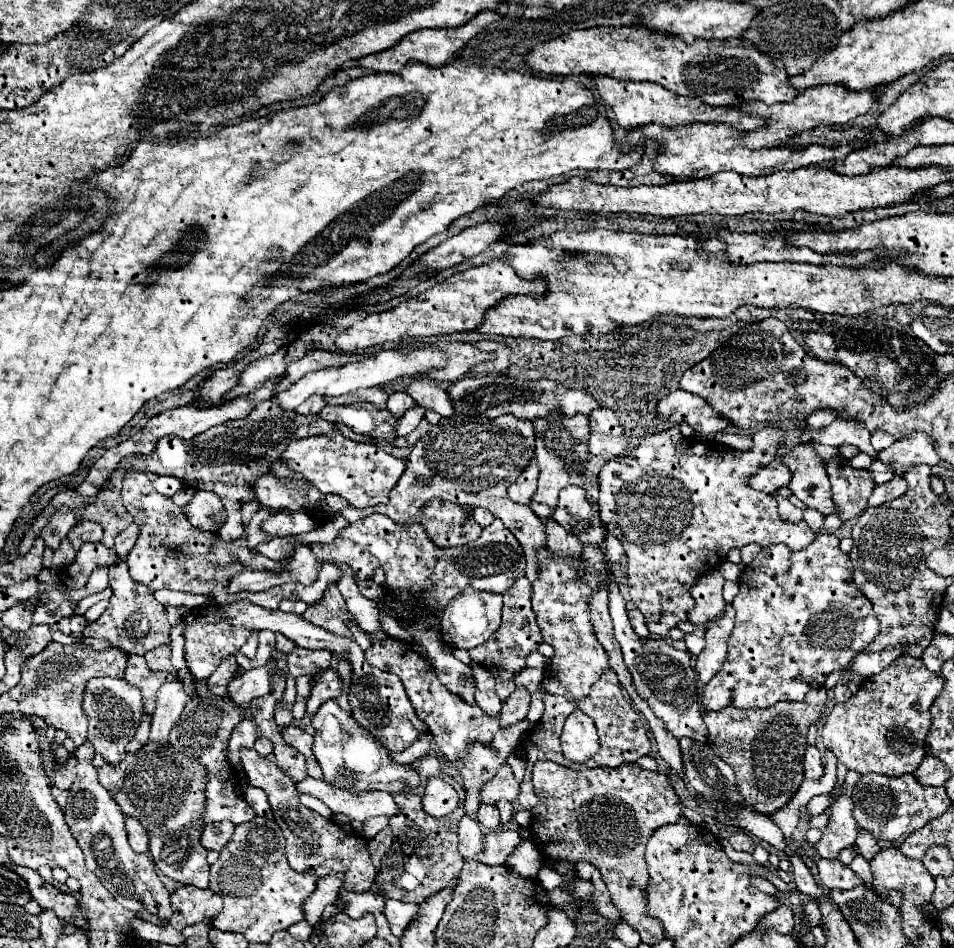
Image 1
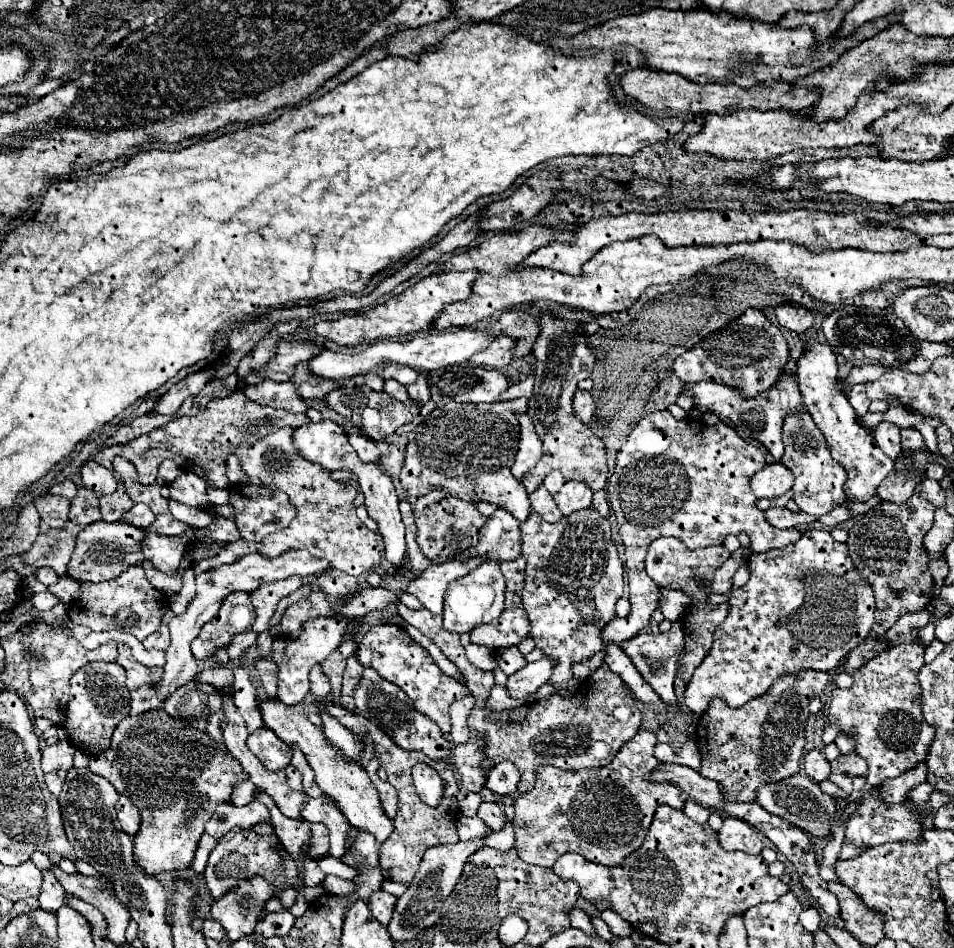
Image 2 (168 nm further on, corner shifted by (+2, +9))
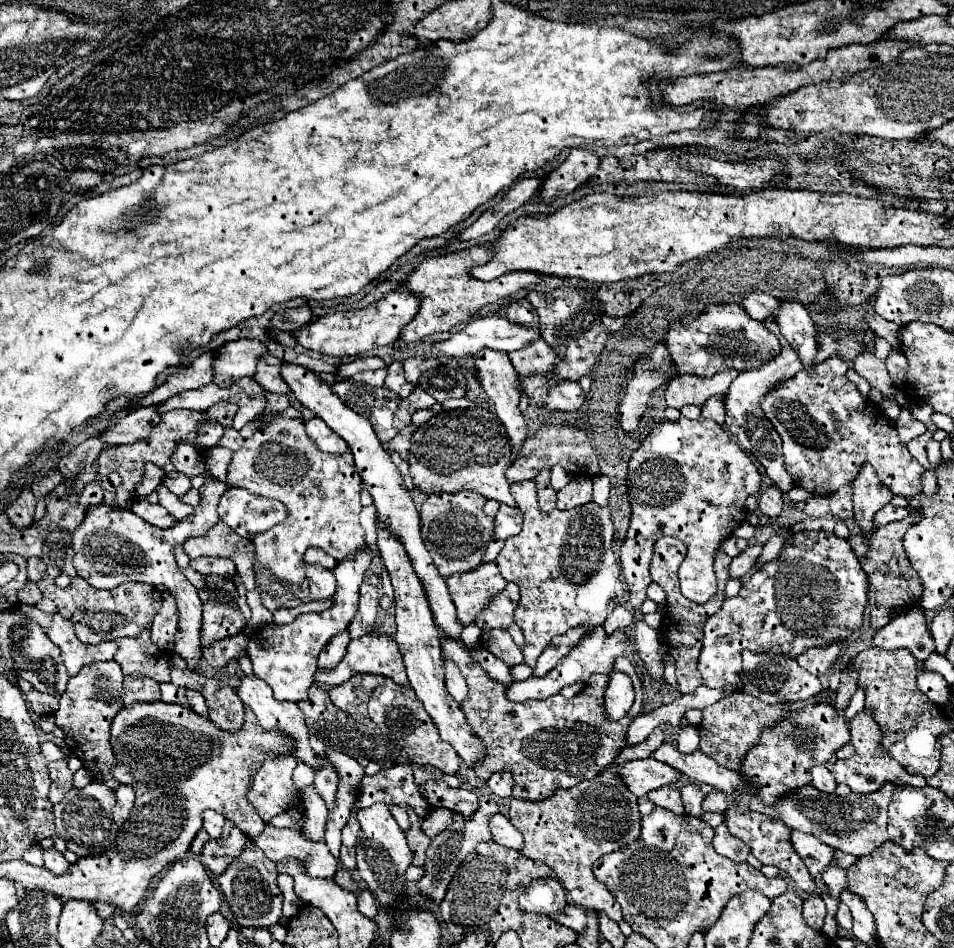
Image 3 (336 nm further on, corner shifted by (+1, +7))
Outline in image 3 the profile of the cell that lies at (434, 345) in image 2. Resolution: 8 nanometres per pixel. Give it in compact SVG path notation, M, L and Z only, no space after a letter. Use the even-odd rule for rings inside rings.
M475 317L467 323L465 331L459 331L455 333L451 339L447 341L441 341L441 343L435 343L435 351L437 355L449 355L449 357L473 357L477 351L481 351L483 347L489 347L489 349L497 349L497 351L505 351L505 353L511 353L511 351L517 351L517 349L523 349L525 345L533 343L541 339L541 331L539 329L533 329L533 327L523 327L523 325L517 325L517 323L511 323L503 317Z

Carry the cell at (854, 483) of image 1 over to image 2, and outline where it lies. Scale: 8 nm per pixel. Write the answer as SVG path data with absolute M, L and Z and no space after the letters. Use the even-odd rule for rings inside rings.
M810 341L806 355L798 359L796 373L802 401L808 413L812 415L818 429L824 433L832 459L836 459L848 475L844 483L844 493L848 501L868 501L878 493L878 485L882 483L882 479L894 469L894 461L888 455L884 455L884 451L876 445L874 437L860 427L860 423L856 421L856 411L848 403L848 397L838 391L836 355L828 345Z

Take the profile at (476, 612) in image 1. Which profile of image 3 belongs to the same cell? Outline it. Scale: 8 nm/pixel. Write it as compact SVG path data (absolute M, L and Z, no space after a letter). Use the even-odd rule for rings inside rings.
M483 563L477 571L451 575L445 581L457 607L457 619L463 625L473 623L477 613L489 603L489 597L501 593L507 585L495 563Z

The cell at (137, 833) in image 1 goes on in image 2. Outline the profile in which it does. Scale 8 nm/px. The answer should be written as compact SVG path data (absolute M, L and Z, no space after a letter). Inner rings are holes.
M120 795L116 803L116 811L118 811L118 821L122 825L122 831L134 837L136 829L140 829L140 813L134 807L134 803L126 795Z

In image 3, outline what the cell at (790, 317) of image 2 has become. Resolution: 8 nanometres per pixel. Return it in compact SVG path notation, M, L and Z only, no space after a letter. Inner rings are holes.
M751 293L741 301L741 307L747 311L749 317L765 321L773 317L773 311L779 307L779 301L767 293Z

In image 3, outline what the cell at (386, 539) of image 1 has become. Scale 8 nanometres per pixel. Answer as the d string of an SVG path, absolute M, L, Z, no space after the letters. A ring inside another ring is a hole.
M501 505L495 515L495 539L509 539L521 531L523 515L517 507Z

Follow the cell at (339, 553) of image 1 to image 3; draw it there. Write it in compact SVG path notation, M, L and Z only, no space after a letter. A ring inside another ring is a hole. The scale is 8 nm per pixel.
M275 417L263 431L245 439L229 463L227 485L247 489L257 497L277 499L289 511L281 525L253 537L257 547L255 571L269 567L275 573L277 581L271 583L275 593L287 595L299 591L299 583L305 579L303 553L307 547L321 547L341 561L365 545L365 533L359 525L361 477L355 465L347 463L341 455L319 451L305 433L303 419ZM287 581L291 587L285 587Z

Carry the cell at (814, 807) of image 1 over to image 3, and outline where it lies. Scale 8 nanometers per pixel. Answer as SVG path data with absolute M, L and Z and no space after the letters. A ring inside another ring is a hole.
M863 709L863 713L857 713L857 717L853 717L851 745L855 747L855 755L845 761L835 761L835 765L831 767L837 783L849 785L851 791L873 793L873 791L881 789L885 783L913 785L913 787L927 785L927 781L923 777L913 777L911 773L905 773L905 769L901 769L901 765L897 761L893 761L893 757L889 757L889 753L885 753L885 749L881 749L881 727L873 721L873 713L869 713L869 709Z

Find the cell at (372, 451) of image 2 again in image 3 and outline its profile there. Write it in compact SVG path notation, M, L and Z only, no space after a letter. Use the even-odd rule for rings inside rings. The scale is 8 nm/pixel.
M283 363L281 367L281 377L285 379L285 383L289 385L291 393L297 397L297 401L307 407L313 415L317 415L319 419L323 419L337 435L345 437L353 457L355 457L355 467L365 483L365 487L369 489L371 497L373 497L373 505L377 507L377 519L381 523L383 529L387 529L389 533L393 533L405 547L409 559L411 559L411 565L413 565L413 571L417 573L419 581L423 583L423 589L425 589L425 597L427 597L427 603L429 603L429 609L433 613L433 621L437 625L437 629L449 637L449 639L455 639L457 643L461 643L461 647L465 647L469 651L469 655L481 665L481 669L491 677L491 681L497 681L501 683L505 689L513 683L513 677L511 677L511 669L509 665L505 665L505 661L501 661L499 657L495 657L493 653L489 653L489 649L485 651L483 645L475 643L471 647L467 647L463 641L461 641L461 633L463 633L463 625L457 621L455 617L455 605L449 597L449 591L447 591L447 585L445 585L445 579L437 573L435 565L433 565L433 559L429 555L429 551L425 549L423 545L423 539L421 539L421 531L419 531L419 511L415 509L413 505L413 499L411 499L411 493L405 489L405 483L403 483L403 477L399 473L399 469L395 467L395 463L391 461L389 453L383 449L381 441L377 439L375 431L373 431L373 425L367 421L367 417L355 413L353 409L349 409L331 389L331 385L327 385L325 381L321 381L313 371L301 367L301 365L293 365L293 363Z

